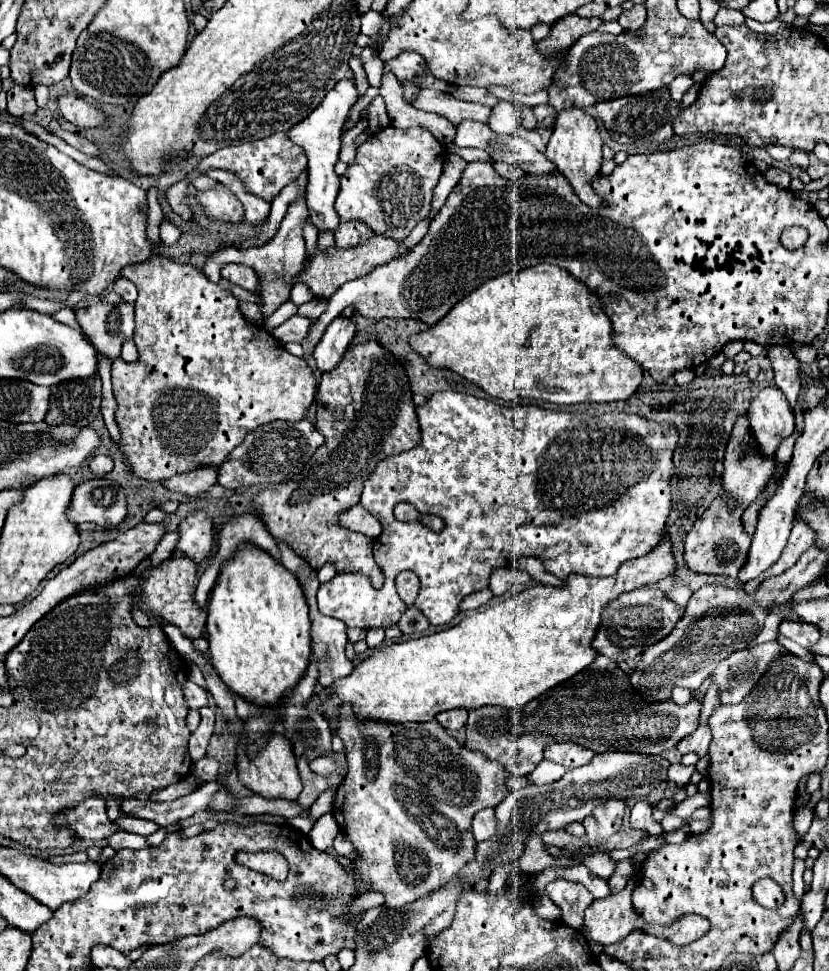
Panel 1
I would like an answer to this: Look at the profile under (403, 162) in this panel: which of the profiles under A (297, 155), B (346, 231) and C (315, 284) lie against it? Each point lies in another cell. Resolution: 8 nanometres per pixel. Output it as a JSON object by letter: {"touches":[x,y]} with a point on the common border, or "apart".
{"A":"apart","B":{"touches":[361,221]},"C":{"touches":[387,235]}}

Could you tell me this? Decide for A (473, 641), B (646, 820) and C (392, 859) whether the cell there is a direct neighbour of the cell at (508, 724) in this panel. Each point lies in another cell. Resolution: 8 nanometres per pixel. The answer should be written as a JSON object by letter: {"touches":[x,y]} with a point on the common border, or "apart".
{"A":{"touches":[528,701]},"B":"apart","C":{"touches":[486,757]}}

